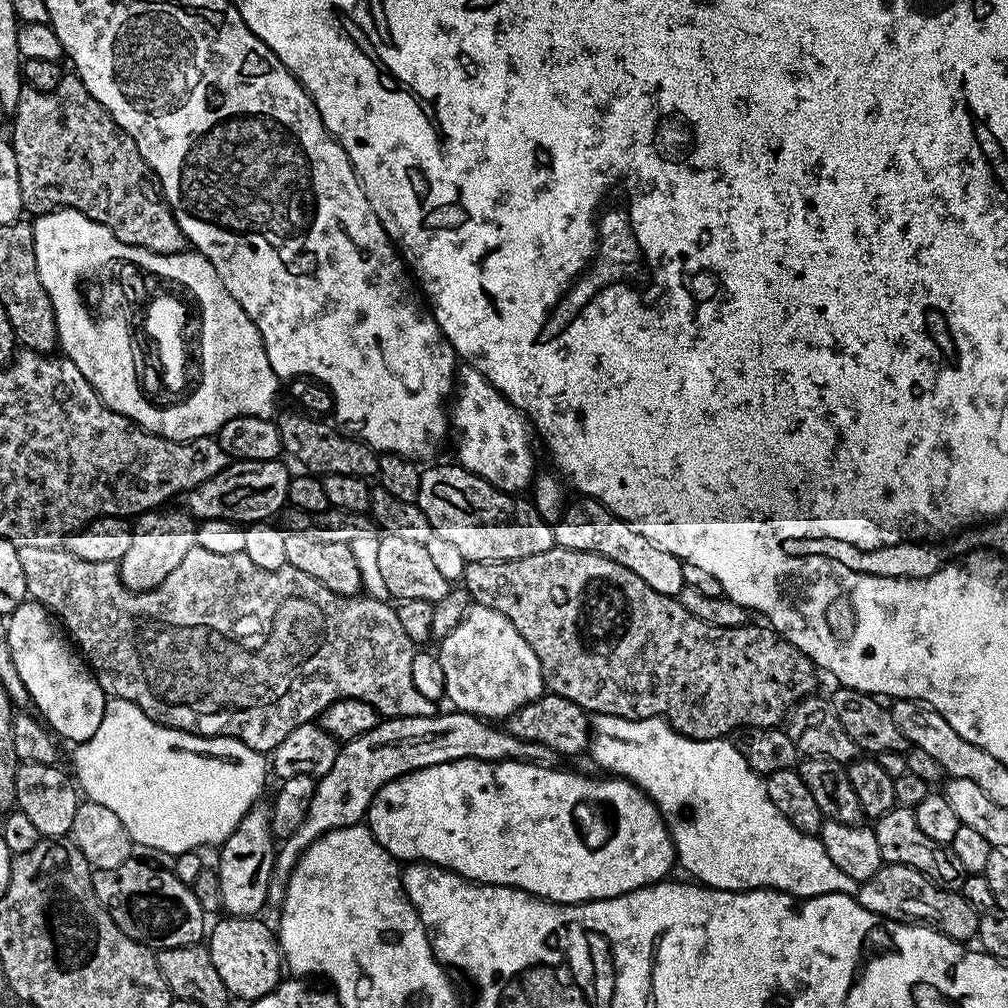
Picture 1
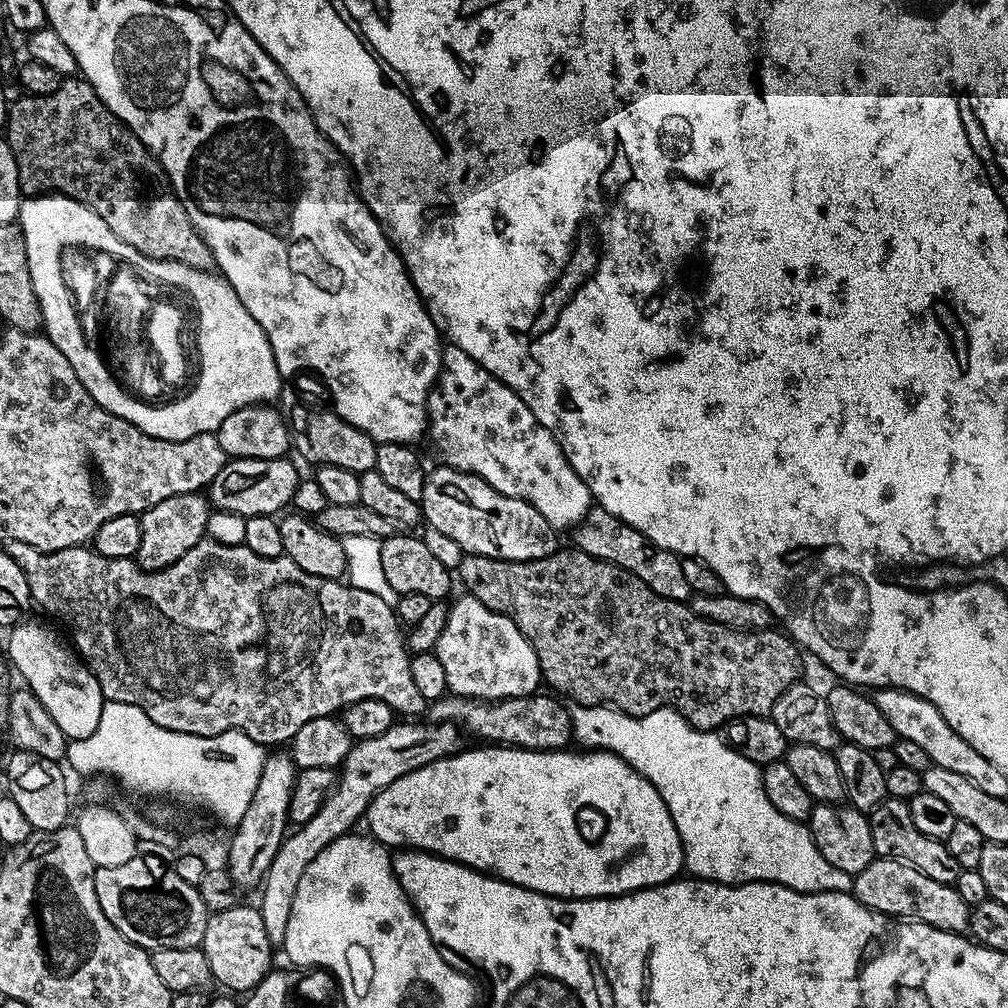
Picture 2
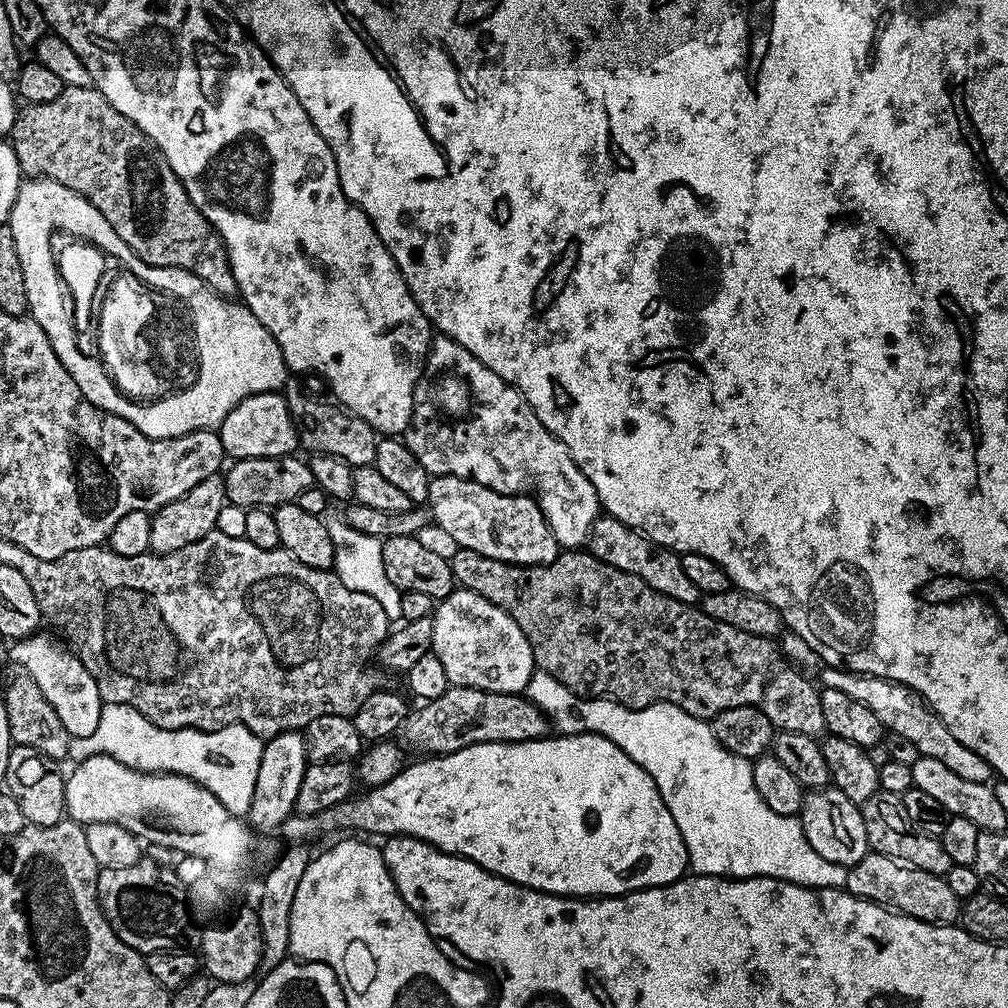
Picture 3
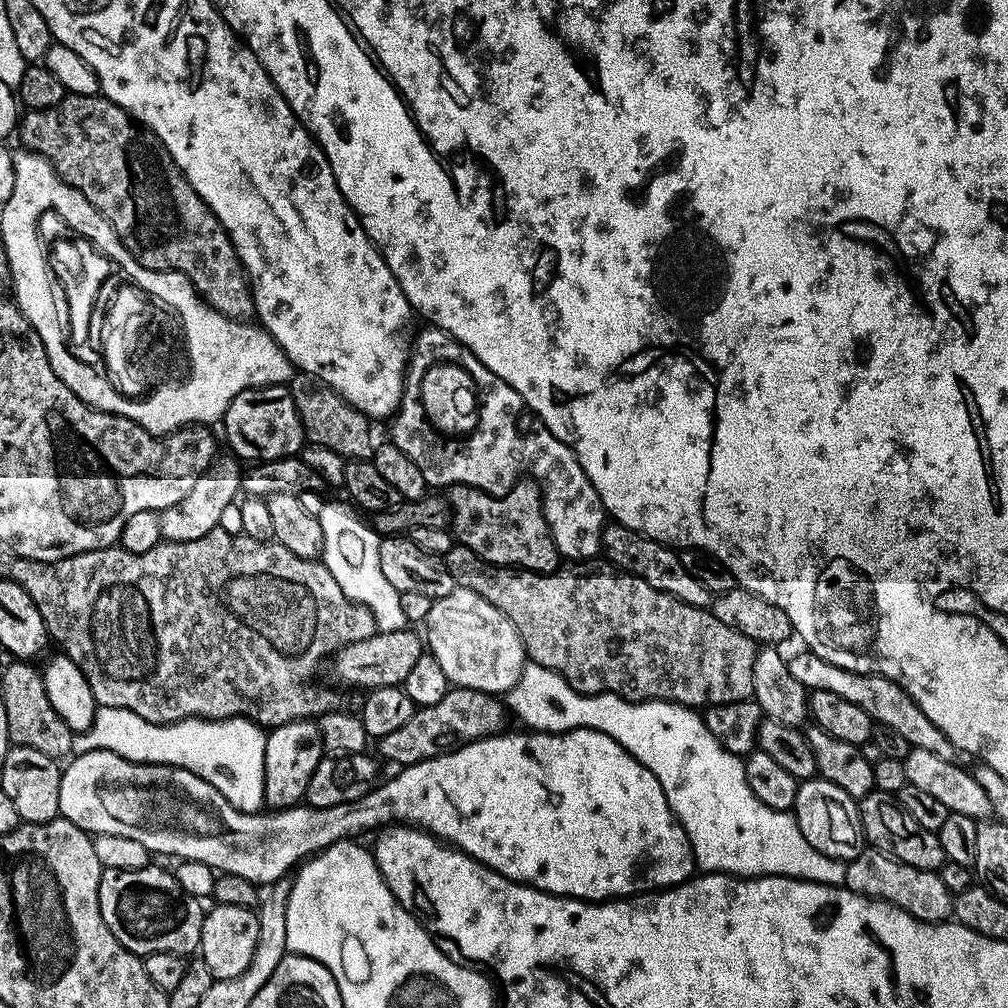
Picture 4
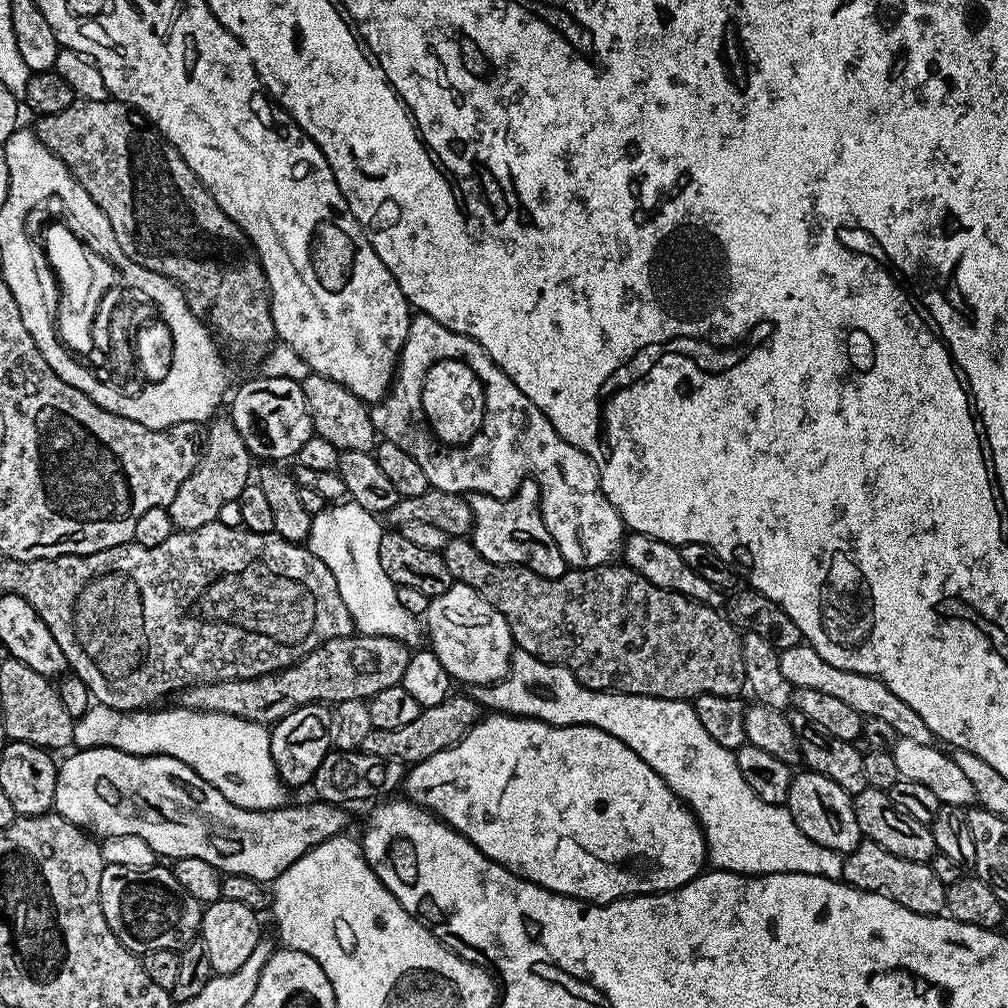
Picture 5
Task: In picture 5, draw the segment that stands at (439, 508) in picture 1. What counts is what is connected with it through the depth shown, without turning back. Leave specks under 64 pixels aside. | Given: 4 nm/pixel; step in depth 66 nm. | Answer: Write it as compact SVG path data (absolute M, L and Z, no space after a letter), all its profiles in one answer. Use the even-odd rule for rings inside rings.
M529 478L522 481L516 493L505 500L473 492L468 496L468 505L472 511L470 539L478 554L482 554L482 558L495 564L519 564L547 580L562 578L562 574L569 571L570 566L562 558L562 550L558 550L558 542L554 542L550 530L546 530L546 522L540 513L540 487L536 480Z

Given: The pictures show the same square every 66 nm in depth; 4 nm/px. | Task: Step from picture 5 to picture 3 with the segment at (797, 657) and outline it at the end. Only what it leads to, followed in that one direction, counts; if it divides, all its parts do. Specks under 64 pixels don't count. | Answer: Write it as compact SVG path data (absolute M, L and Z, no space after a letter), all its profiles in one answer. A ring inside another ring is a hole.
M827 666L821 669L819 683L823 687L842 690L842 694L850 694L850 698L862 702L862 706L870 706L871 712L878 717L878 722L882 722L885 730L902 734L902 738L914 742L914 746L918 746L920 755L938 758L942 766L954 770L958 778L967 778L970 782L986 784L993 779L994 773L991 766L978 754L974 754L974 750L962 746L962 742L958 742L958 738L954 738L954 734L950 734L948 727L936 717L936 713L905 684Z

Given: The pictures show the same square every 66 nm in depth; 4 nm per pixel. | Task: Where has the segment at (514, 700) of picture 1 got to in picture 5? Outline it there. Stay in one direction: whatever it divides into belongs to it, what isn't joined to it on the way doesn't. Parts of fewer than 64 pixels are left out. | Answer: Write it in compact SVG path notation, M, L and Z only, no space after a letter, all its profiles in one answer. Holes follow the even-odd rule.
M453 582L446 594L431 597L426 613L426 640L453 681L467 686L495 684L508 674L514 645L506 618L470 586Z

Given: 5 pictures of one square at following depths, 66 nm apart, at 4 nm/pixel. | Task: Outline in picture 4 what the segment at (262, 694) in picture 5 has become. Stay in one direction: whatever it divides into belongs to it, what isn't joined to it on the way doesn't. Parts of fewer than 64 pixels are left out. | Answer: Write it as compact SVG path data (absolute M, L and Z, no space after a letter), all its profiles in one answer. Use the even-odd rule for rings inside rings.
M405 626L394 631L377 631L370 638L340 648L330 660L335 678L348 686L364 688L363 690L403 685L412 667L426 650L423 637L419 637L410 628Z

